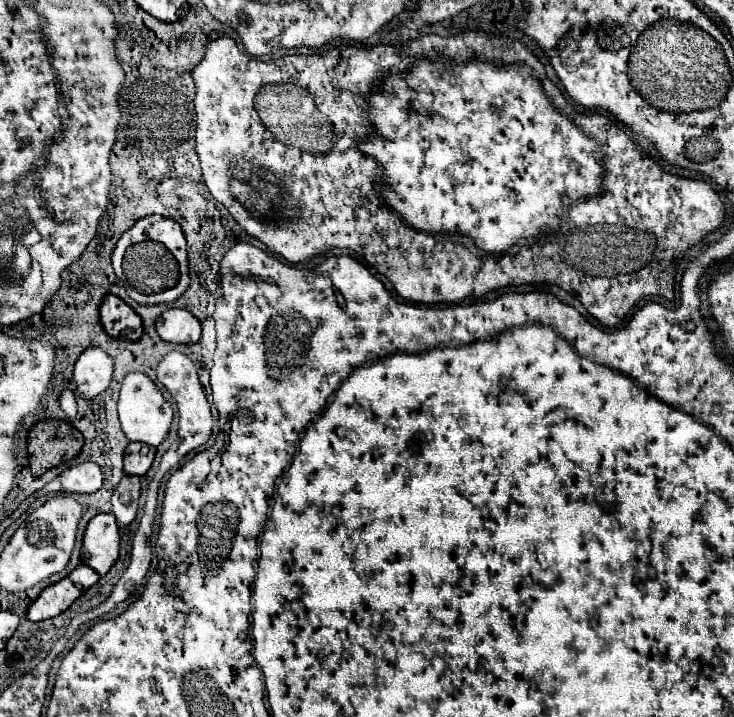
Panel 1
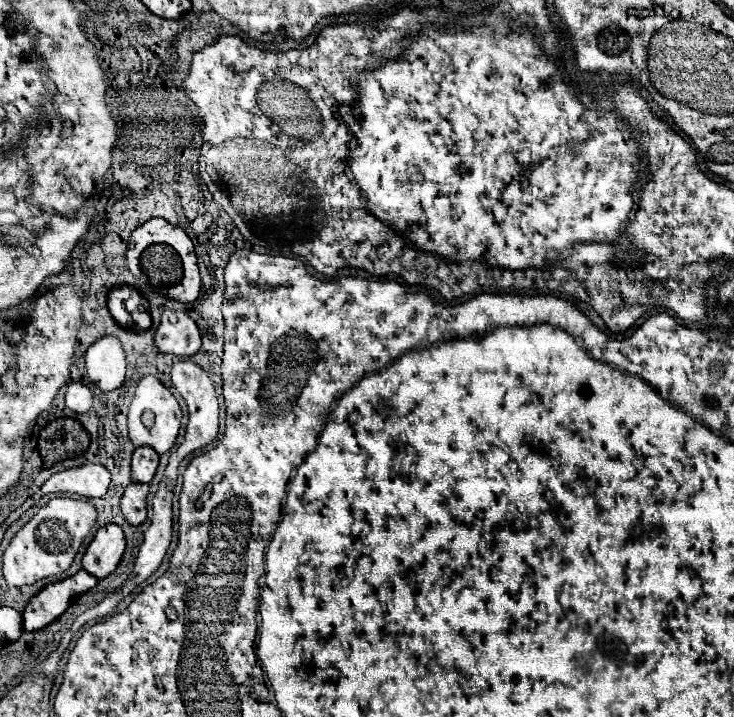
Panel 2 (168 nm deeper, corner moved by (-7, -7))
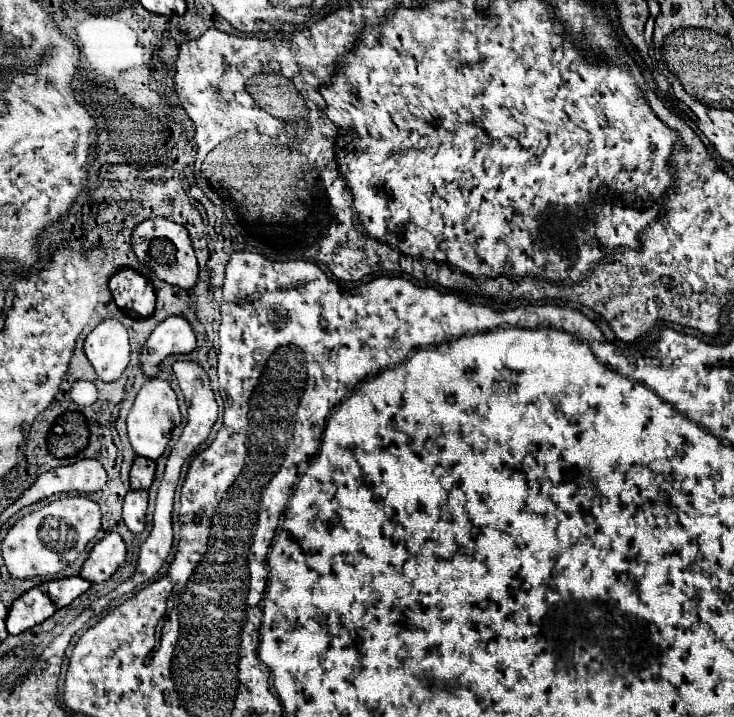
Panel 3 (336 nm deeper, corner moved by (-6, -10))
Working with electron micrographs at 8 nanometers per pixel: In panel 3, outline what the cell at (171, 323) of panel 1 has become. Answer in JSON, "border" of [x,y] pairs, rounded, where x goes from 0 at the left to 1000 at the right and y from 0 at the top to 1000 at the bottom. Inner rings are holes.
{"border":[[[232,441],[210,457],[191,488],[191,513],[199,527],[213,527],[221,502],[232,494],[256,494],[267,485],[267,469],[248,441]]]}

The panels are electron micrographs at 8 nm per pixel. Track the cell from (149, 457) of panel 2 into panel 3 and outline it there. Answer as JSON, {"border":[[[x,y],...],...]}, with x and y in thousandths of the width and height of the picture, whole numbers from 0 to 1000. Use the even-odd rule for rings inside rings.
{"border":[[[185,636],[180,656],[177,656],[177,678],[183,683],[202,683],[210,669],[210,656],[213,656],[213,644]]]}

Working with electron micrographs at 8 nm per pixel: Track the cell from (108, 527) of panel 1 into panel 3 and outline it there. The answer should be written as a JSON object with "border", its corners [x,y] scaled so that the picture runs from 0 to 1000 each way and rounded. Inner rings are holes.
{"border":[[[147,745],[142,748],[123,770],[117,778],[109,803],[123,812],[142,812],[147,809],[158,792],[169,784],[172,778],[172,762],[163,748]]]}

